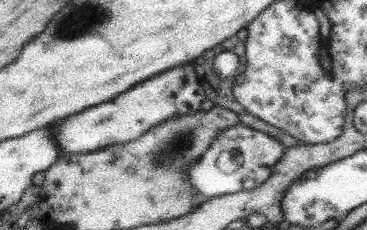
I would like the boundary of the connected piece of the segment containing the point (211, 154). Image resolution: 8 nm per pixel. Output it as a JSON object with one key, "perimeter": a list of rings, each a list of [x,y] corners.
{"perimeter":[[[237,123],[224,128],[200,154],[200,158],[188,164],[188,183],[199,196],[197,200],[251,190],[270,177],[273,165],[280,159],[284,149],[272,136]]]}

